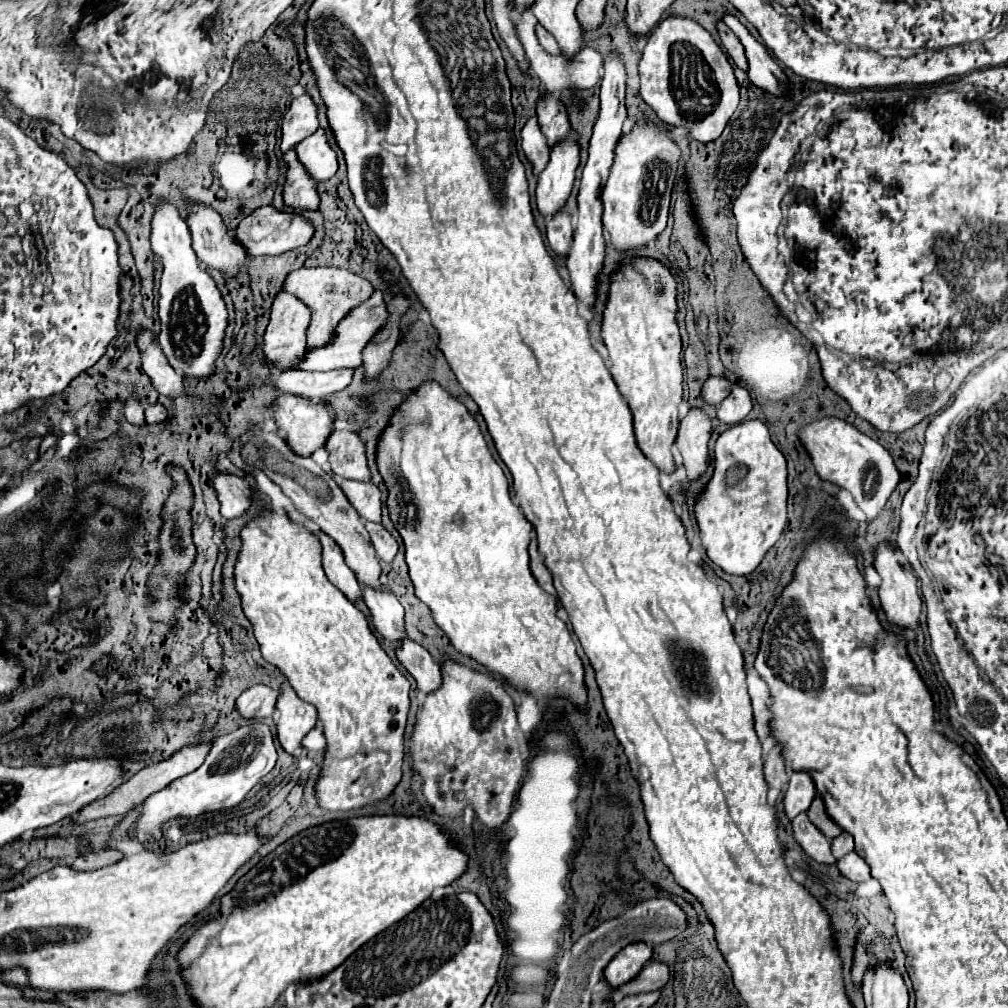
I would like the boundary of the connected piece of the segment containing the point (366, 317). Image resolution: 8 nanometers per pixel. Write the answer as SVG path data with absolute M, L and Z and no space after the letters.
M376 290L370 296L370 300L366 300L366 304L360 304L358 308L354 308L354 312L350 312L350 316L346 316L346 320L342 320L342 324L338 326L336 338L330 346L304 354L306 360L300 364L300 370L310 370L310 372L322 370L324 372L324 370L334 370L334 368L358 368L358 366L362 366L364 348L386 326L388 318L390 318L390 312L388 312L388 306L384 300L384 292Z

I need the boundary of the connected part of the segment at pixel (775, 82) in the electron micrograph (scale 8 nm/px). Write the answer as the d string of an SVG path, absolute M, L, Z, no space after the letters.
M724 14L722 22L738 36L742 46L746 48L746 58L748 58L748 76L750 80L758 86L764 88L770 94L784 96L786 94L786 74L780 70L780 66L770 58L768 50L764 44L760 44L750 30L734 16L734 14Z

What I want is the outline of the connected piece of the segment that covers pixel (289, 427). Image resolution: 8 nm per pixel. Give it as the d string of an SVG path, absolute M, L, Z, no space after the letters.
M282 394L282 396L276 400L276 410L274 410L274 414L276 414L276 424L278 424L278 428L288 434L290 448L292 448L294 452L298 452L300 456L312 456L318 448L324 448L326 440L328 440L330 434L334 432L334 430L332 430L334 416L328 412L326 402L312 404L308 398L294 396L294 394Z

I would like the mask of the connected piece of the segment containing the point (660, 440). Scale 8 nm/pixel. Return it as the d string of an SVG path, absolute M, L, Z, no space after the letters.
M624 258L622 270L612 276L610 298L604 310L602 338L608 348L612 360L612 378L618 384L620 394L628 402L634 414L634 434L638 448L644 456L666 474L676 470L672 446L676 442L678 426L680 426L680 404L682 404L682 344L680 332L676 324L676 278L674 274L652 258Z

